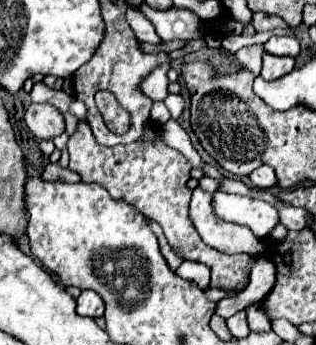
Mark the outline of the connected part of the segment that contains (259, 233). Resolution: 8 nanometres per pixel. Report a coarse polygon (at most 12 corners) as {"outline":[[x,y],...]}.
{"outline":[[217,191],[221,219],[247,225],[257,239],[279,223],[271,203]]}

